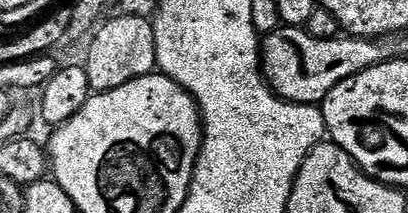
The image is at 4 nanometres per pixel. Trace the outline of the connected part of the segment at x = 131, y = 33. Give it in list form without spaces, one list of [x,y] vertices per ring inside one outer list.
[[[148,16],[113,17],[105,23],[92,34],[88,42],[89,54],[83,58],[89,88],[93,93],[115,91],[115,87],[123,87],[123,83],[131,83],[131,79],[139,79],[157,69],[157,44],[153,22]]]

